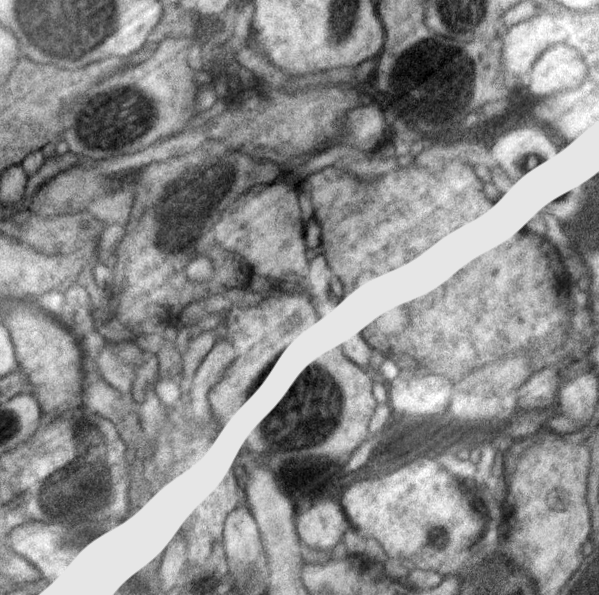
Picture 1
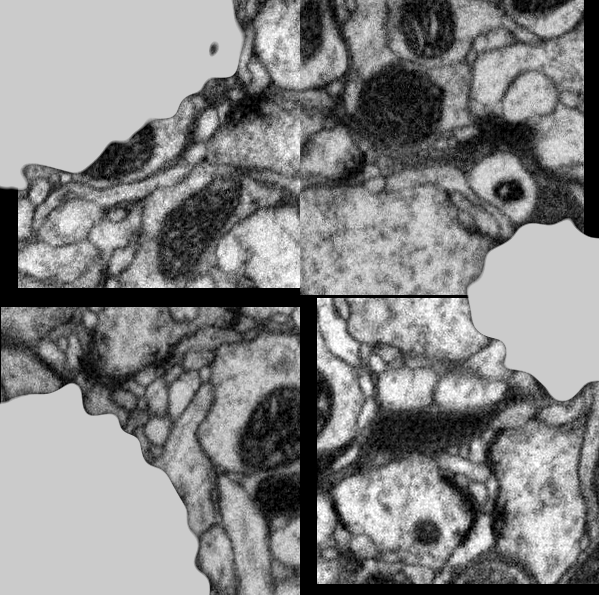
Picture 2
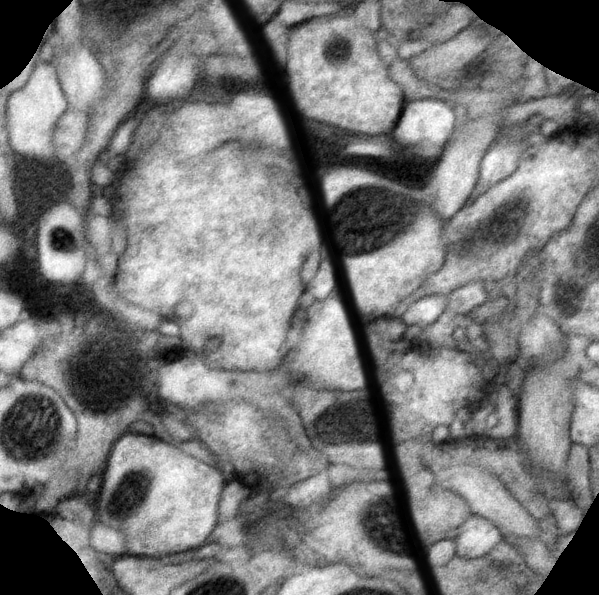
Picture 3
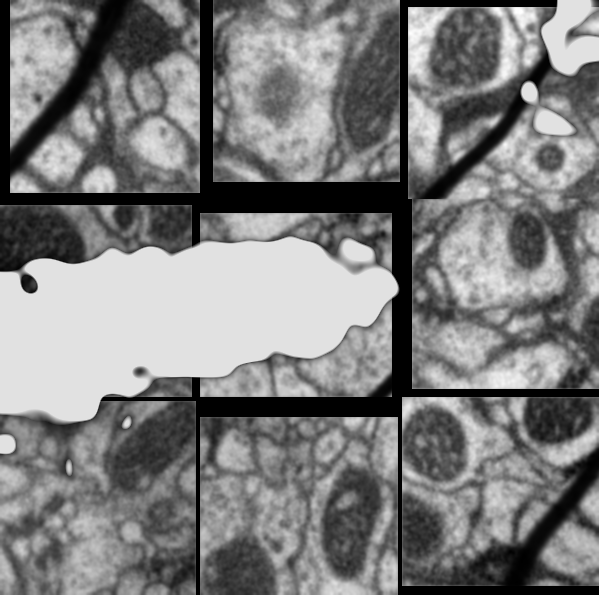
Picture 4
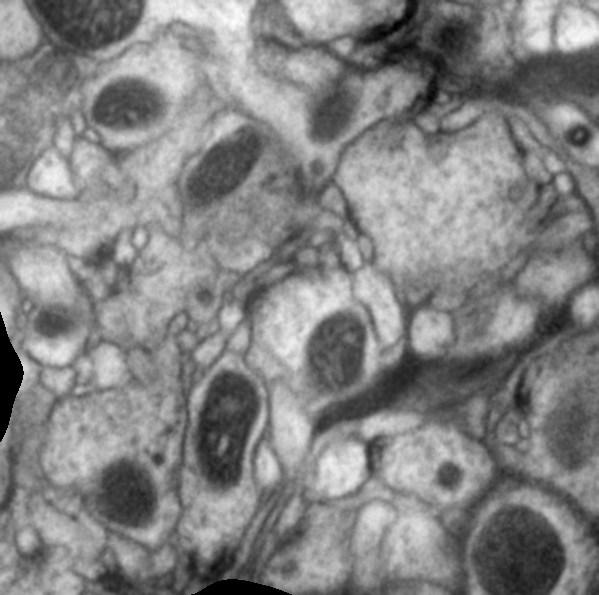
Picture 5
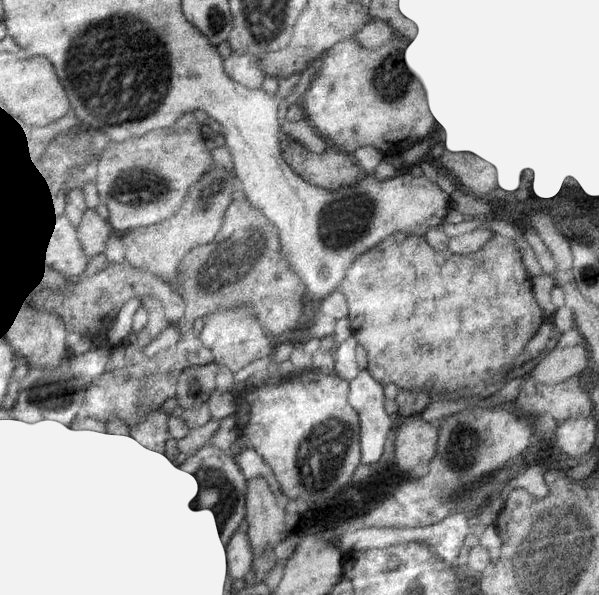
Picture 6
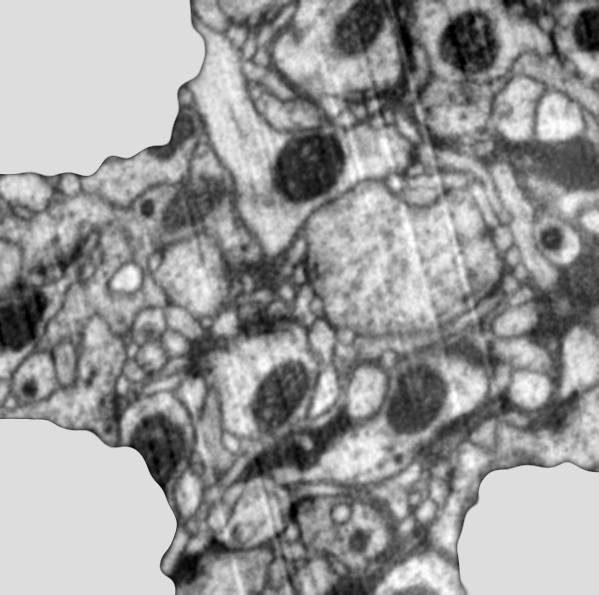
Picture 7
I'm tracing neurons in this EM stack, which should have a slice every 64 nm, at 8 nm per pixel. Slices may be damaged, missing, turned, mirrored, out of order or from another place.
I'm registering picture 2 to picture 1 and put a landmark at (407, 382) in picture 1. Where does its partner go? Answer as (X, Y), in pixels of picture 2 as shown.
(393, 375)

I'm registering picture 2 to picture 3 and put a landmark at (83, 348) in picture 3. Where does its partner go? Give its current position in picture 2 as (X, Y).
(431, 117)

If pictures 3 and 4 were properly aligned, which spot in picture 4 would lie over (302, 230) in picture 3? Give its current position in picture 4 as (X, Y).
(324, 376)

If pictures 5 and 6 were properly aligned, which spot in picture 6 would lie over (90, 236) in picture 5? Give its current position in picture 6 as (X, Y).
(90, 314)

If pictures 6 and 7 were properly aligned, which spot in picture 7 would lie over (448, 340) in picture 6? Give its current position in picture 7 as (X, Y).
(405, 293)

